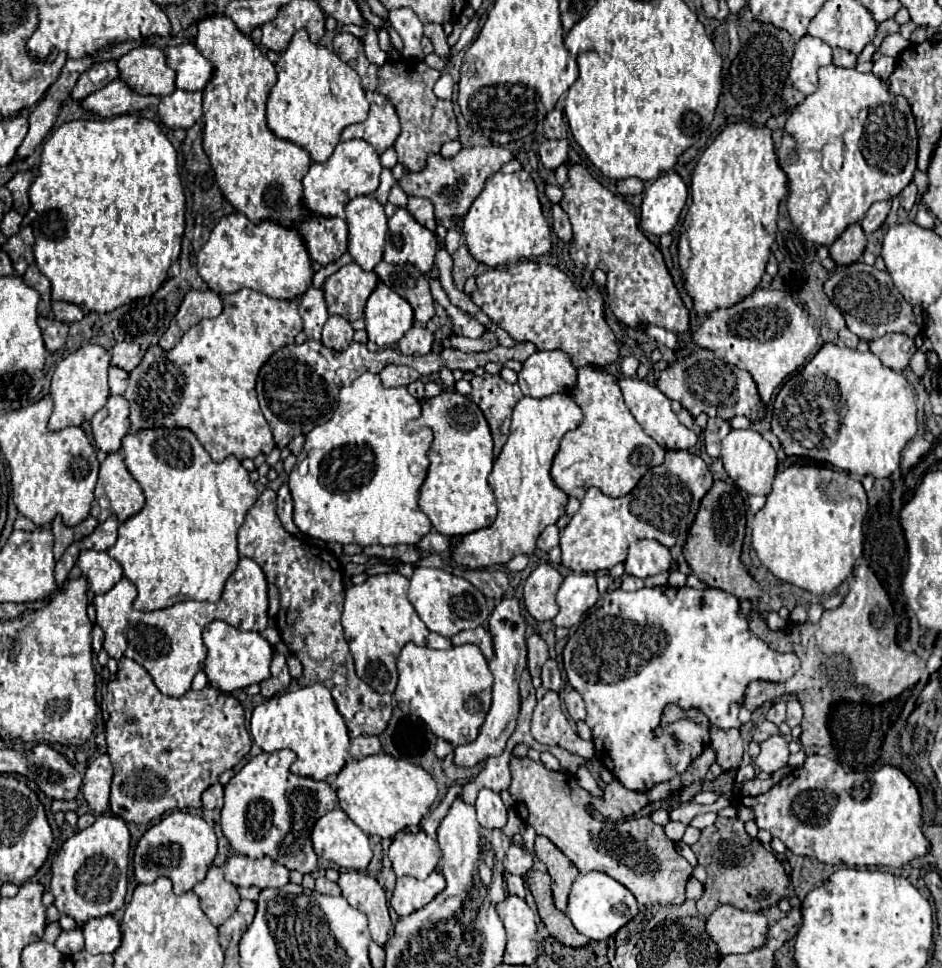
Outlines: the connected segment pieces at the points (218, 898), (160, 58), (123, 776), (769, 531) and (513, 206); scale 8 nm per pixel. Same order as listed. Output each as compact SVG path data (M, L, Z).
M211 866L205 880L201 880L193 892L201 900L201 910L209 916L209 920L215 926L221 926L239 906L241 896L237 892L237 886L227 882L223 878L223 870L217 866Z
M135 48L117 60L121 80L139 94L167 96L175 90L175 70L167 66L161 48Z
M129 658L119 660L117 680L109 682L105 704L109 710L107 722L107 754L111 756L115 774L111 784L111 812L125 822L147 824L153 818L171 810L201 808L201 794L219 782L225 770L235 768L251 750L252 741L245 730L245 716L241 704L209 684L199 690L187 690L179 698L163 696L153 684L143 666Z
M819 464L791 466L777 474L767 504L755 514L753 548L771 574L823 596L833 592L853 572L855 560L862 555L862 527L867 511L867 494L859 480Z
M527 170L513 174L497 172L489 178L469 212L463 216L461 230L471 256L489 268L513 264L529 256L541 256L551 250L551 230L541 212L535 182Z

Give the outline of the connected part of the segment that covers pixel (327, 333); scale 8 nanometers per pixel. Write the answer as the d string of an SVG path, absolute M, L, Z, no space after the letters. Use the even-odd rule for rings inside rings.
M329 316L323 326L321 342L331 350L345 350L353 342L354 329L343 316Z

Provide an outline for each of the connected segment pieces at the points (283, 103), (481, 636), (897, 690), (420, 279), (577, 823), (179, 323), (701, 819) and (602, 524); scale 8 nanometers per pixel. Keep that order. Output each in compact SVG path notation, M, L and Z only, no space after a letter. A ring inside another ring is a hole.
M307 30L295 32L275 70L277 84L267 100L267 124L271 132L305 148L313 162L325 162L341 142L343 128L367 120L369 102L357 72L329 48L313 44Z
M483 626L475 628L475 630L463 630L463 632L455 634L455 636L451 638L451 642L453 642L455 646L461 646L461 644L475 644L475 646L481 648L481 652L483 652L483 656L485 656L487 660L493 658L491 634L489 634Z
M858 566L853 572L849 592L843 604L835 610L825 610L817 624L789 624L787 630L775 634L767 628L763 614L749 600L741 602L741 614L749 622L749 630L765 640L777 652L797 652L801 658L801 670L797 676L783 684L753 682L745 690L743 706L751 712L763 702L779 698L783 694L797 694L803 706L803 736L801 746L827 746L831 736L827 730L827 704L839 700L883 704L897 698L903 690L917 684L923 672L923 660L915 654L907 654L895 642L893 606L877 576L868 566Z
M381 260L375 266L375 274L385 286L395 290L411 304L417 322L425 324L435 316L433 298L429 292L429 278L423 276L415 266L399 266Z
M511 756L511 786L509 794L515 800L515 808L525 824L533 826L537 834L547 836L581 874L591 870L603 872L621 882L637 902L645 908L669 906L685 902L685 882L693 868L675 850L675 842L663 832L663 826L653 824L649 816L633 818L627 822L595 820L589 814L591 794L579 788L577 778L567 772L555 772L533 762L527 756Z
M189 290L179 306L179 312L171 320L171 326L165 330L163 338L159 340L159 346L163 350L171 350L191 326L195 326L203 318L215 318L221 312L223 312L223 302L219 294L215 294L213 290L207 292Z
M705 812L705 814L695 816L689 824L691 824L691 826L695 826L695 828L699 828L699 830L703 830L703 828L711 826L711 824L715 822L715 818L717 818L717 814L713 814L713 812Z
M667 450L665 462L651 468L627 496L609 498L597 488L589 488L581 508L561 530L561 564L575 574L611 570L615 564L625 562L627 546L639 538L655 538L667 548L675 546L677 538L687 538L699 502L711 484L711 472L699 456L687 450Z

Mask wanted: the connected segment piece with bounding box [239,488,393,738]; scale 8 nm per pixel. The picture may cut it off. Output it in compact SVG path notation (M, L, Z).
M267 488L247 512L239 530L239 556L255 560L263 568L267 582L279 588L281 608L275 616L275 624L277 630L281 630L285 646L303 664L303 674L297 680L299 686L309 686L311 682L325 684L339 714L345 718L351 738L361 734L379 736L387 728L393 714L391 694L375 692L355 674L349 642L341 626L345 600L341 564L329 550L309 546L287 534L275 514L275 500L277 492Z

